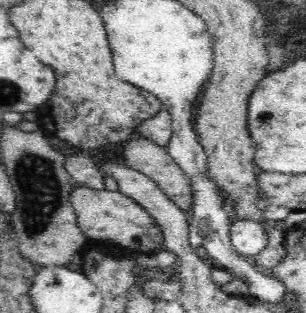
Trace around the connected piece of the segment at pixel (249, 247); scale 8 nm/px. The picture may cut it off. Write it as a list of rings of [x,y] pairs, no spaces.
[[[239,219],[230,225],[230,240],[240,255],[257,255],[268,240],[266,220]]]

